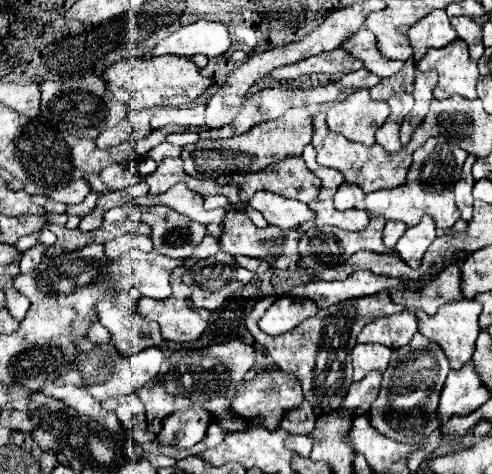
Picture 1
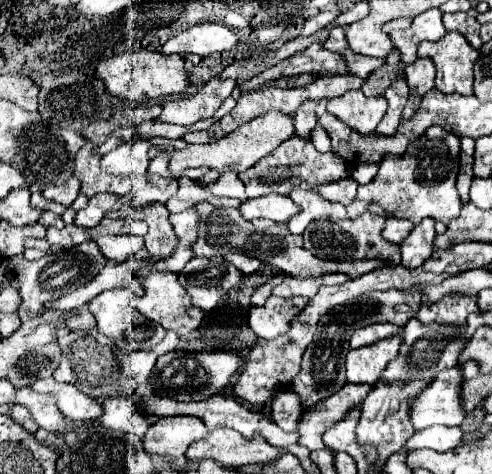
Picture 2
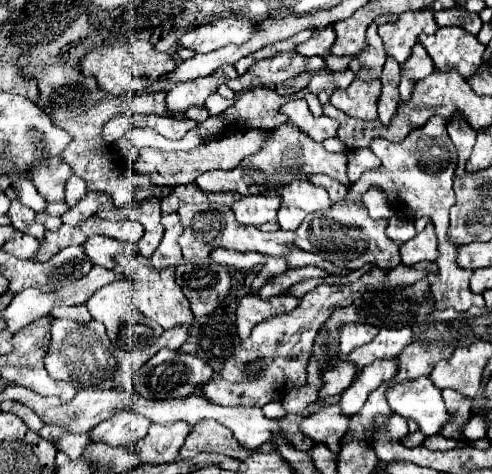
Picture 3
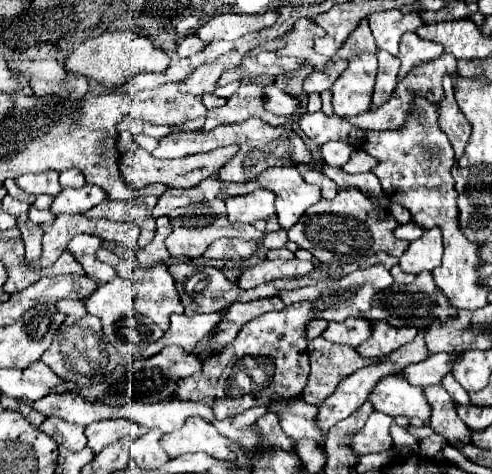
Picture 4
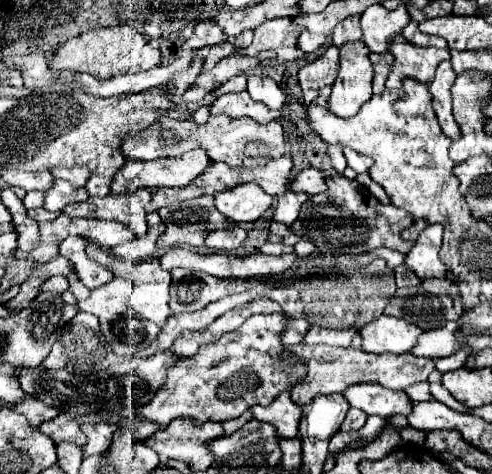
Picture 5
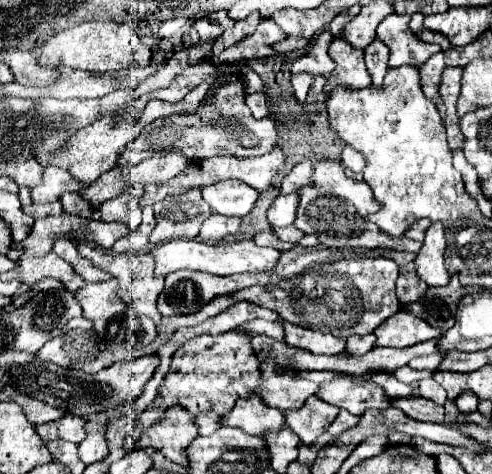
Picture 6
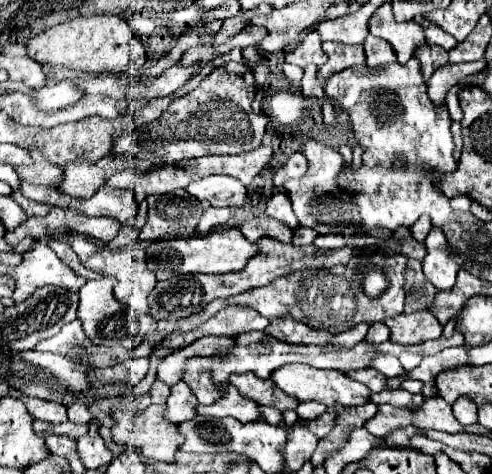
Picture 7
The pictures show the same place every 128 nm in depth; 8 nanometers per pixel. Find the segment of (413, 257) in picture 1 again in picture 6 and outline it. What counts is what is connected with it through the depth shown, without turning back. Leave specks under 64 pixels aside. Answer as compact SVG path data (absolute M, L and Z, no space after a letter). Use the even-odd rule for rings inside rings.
M434 222L424 232L422 248L414 260L420 280L424 280L430 286L446 286L450 282L450 274L444 268L444 248L444 226L440 222Z

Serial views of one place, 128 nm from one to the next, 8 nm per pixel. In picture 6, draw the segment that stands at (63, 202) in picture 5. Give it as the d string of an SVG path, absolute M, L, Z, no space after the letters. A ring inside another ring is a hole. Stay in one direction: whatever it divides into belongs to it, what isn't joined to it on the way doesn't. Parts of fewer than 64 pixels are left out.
M44 166L42 184L32 188L32 198L38 204L58 202L64 192L80 192L80 182L58 166Z

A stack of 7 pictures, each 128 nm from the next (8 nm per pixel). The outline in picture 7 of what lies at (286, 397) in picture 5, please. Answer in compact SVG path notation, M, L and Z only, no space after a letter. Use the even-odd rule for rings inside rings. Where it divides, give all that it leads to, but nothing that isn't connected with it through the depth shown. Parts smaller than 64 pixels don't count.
M230 384L224 390L226 390L226 394L220 402L216 402L212 406L198 406L196 408L198 414L214 416L214 418L230 416L230 418L240 420L242 424L262 420L262 414L258 412L258 404L254 400L248 400L246 396L240 396L240 392Z

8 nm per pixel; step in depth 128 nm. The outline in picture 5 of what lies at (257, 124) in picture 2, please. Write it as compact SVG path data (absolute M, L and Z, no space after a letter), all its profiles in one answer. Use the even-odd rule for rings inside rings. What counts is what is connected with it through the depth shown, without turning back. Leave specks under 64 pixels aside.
M190 150L184 156L178 158L157 158L150 161L134 161L127 159L124 165L116 172L114 182L112 182L112 192L124 194L124 192L134 192L146 187L184 187L192 184L196 176L204 172L208 164L208 156L204 150ZM130 182L130 184L128 184Z

